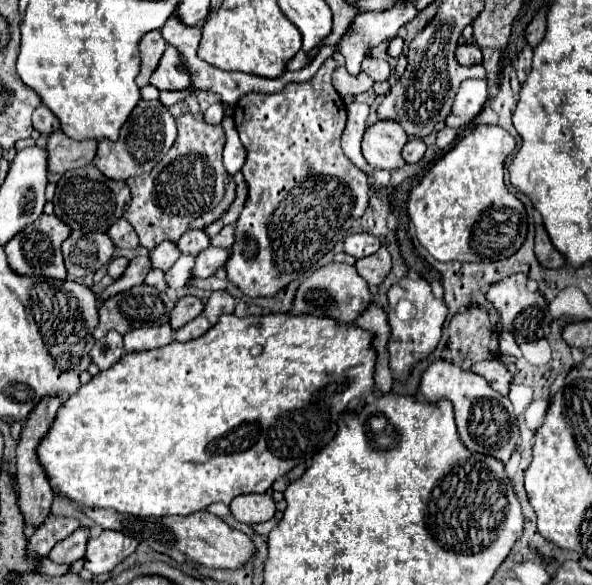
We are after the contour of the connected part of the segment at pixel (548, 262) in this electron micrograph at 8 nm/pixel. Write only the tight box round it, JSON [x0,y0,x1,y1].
[536,224,566,268]

